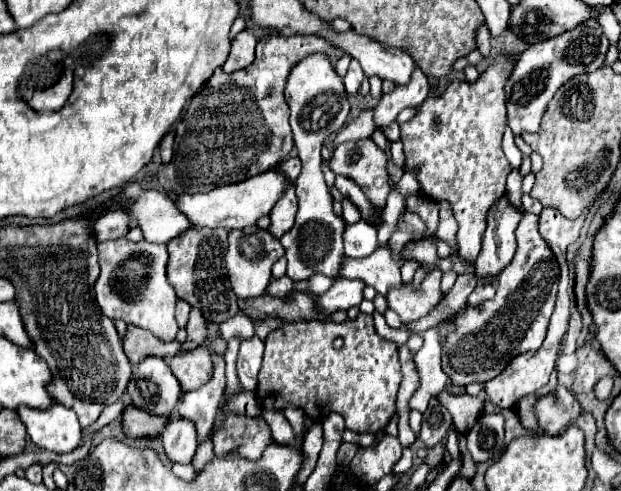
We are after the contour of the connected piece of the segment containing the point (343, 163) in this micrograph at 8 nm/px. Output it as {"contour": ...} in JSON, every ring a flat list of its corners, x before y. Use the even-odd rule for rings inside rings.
{"contour":[[371,138,343,142,335,148,329,168,333,174,343,174,355,180,375,210,385,206,389,196,387,156]]}

